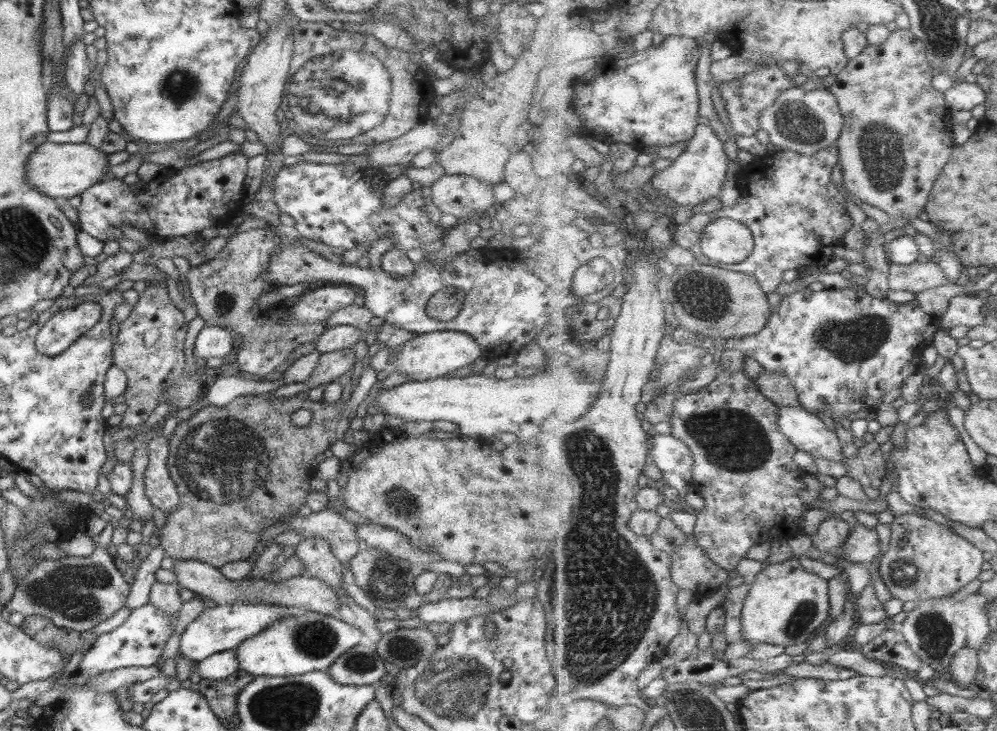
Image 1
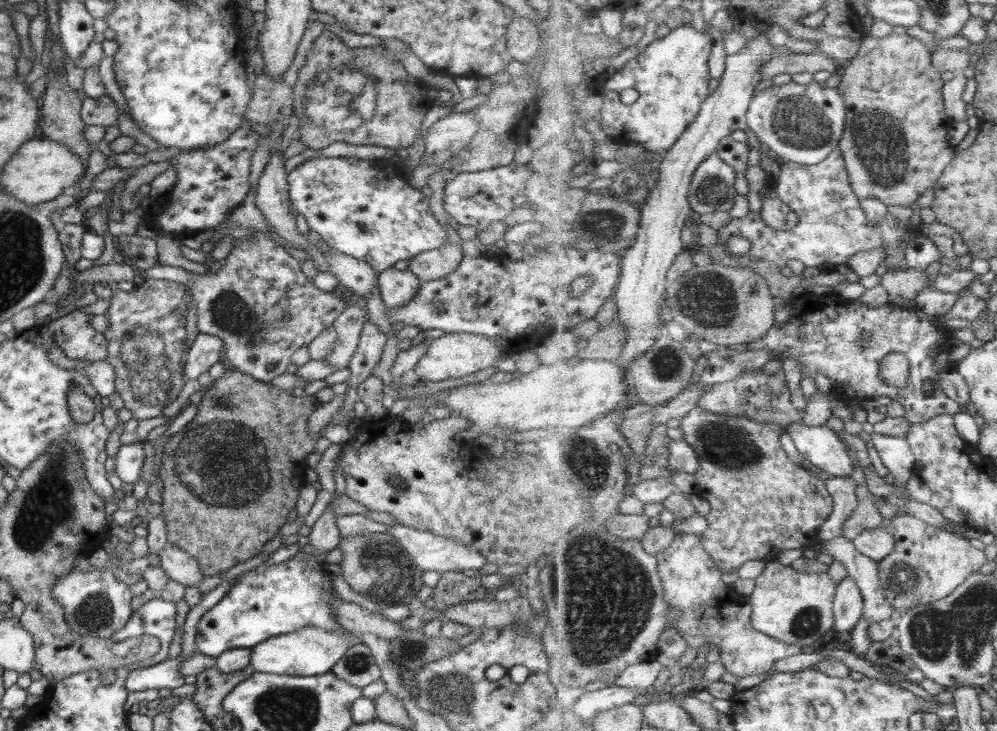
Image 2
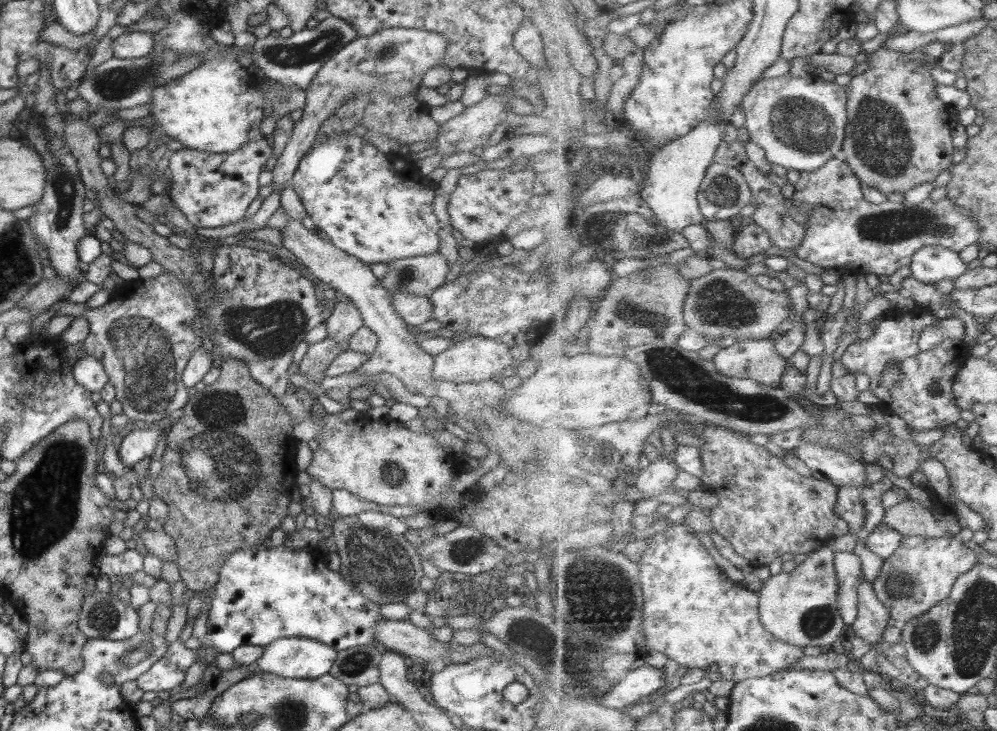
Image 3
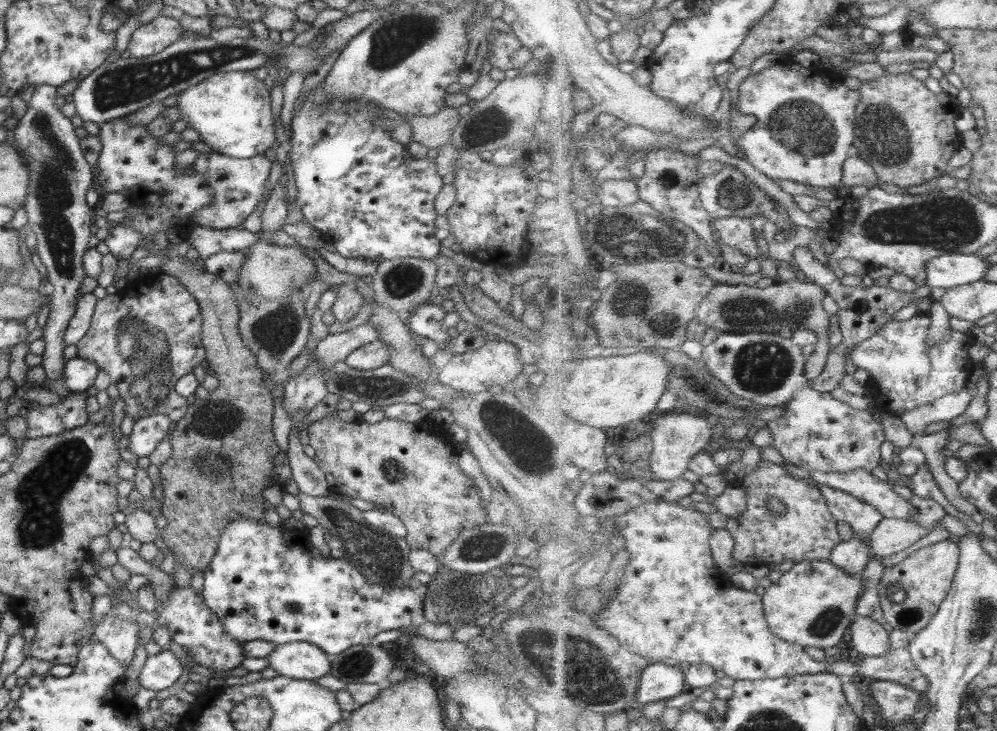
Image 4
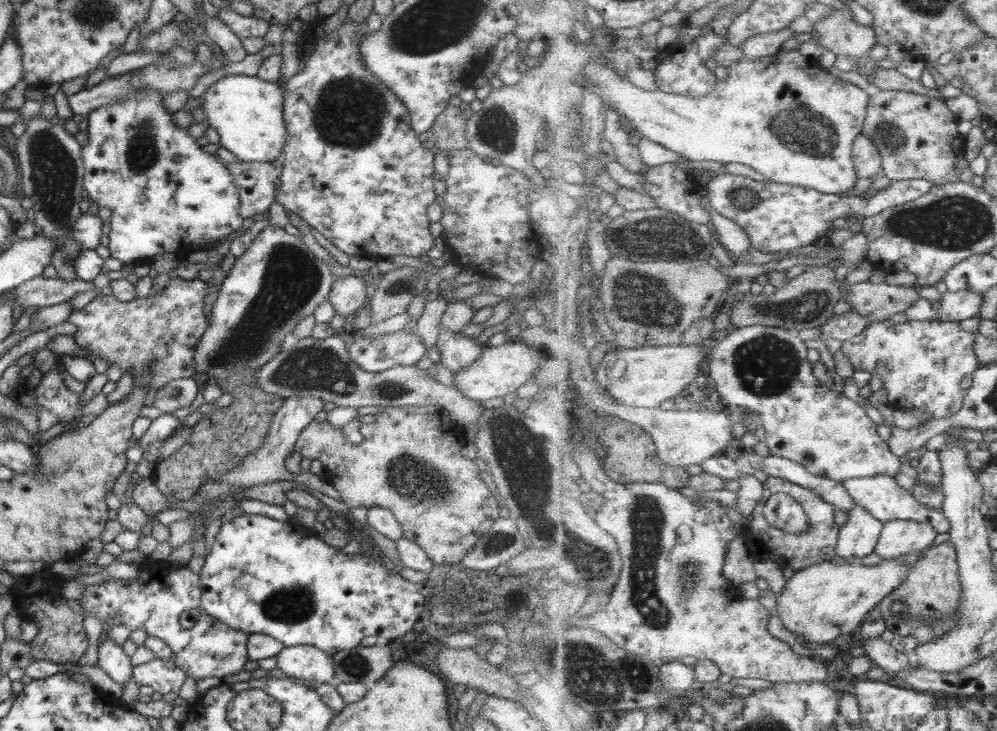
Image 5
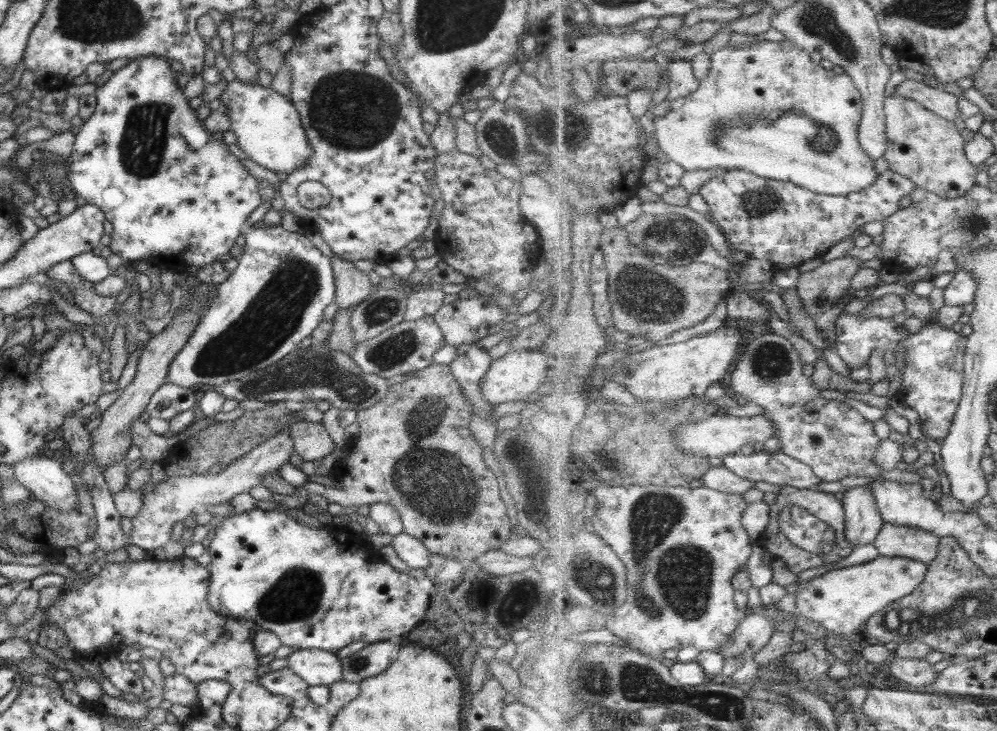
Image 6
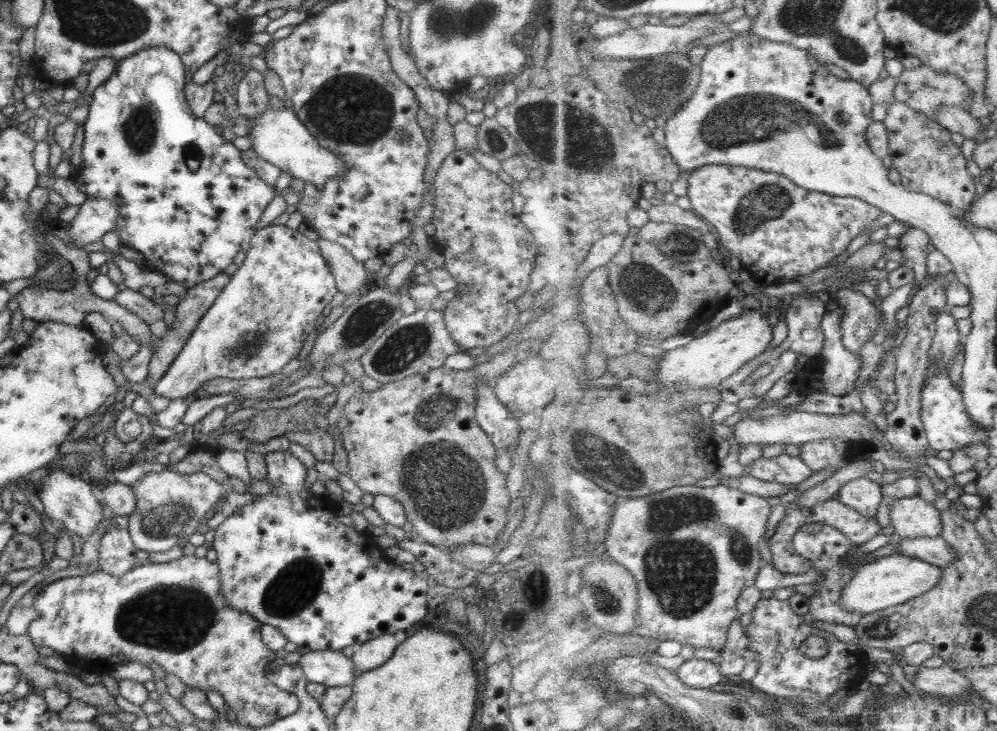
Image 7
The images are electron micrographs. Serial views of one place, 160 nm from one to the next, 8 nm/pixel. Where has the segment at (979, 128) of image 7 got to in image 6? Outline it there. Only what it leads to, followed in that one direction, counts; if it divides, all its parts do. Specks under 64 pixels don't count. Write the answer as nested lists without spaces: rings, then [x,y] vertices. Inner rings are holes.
[[[907,79],[897,87],[896,94],[916,99],[923,106],[949,121],[961,117],[959,98],[955,94],[945,92],[940,86],[931,87],[923,81]]]

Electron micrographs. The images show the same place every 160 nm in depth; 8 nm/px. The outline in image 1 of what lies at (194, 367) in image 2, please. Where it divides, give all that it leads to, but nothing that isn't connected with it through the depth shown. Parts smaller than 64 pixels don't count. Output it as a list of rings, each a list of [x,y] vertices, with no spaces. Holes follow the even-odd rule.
[[[203,325],[195,337],[192,349],[194,358],[223,358],[231,352],[234,337],[229,330],[218,326]]]

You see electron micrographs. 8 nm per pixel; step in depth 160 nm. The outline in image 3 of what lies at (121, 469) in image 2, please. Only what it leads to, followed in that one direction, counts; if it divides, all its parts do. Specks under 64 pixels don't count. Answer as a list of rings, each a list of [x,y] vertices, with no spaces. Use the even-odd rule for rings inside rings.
[[[148,423],[147,428],[139,428],[138,430],[129,431],[118,446],[118,458],[127,468],[131,468],[133,464],[137,464],[139,460],[143,460],[153,452],[157,438],[161,436],[162,428],[155,423]]]

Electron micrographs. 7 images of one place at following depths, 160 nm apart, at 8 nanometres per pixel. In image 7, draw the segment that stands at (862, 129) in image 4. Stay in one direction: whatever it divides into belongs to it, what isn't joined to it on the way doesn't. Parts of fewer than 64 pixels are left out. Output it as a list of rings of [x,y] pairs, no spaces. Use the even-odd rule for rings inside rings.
[[[896,99],[888,106],[884,124],[889,132],[892,166],[902,178],[901,185],[912,192],[937,198],[957,212],[969,211],[976,198],[975,178],[967,170],[967,158],[951,140],[952,132]]]

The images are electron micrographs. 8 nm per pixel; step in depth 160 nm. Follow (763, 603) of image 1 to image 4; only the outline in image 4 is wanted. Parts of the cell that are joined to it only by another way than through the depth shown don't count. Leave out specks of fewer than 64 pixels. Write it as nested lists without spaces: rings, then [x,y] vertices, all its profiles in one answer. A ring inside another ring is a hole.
[[[829,559],[795,562],[764,594],[765,618],[773,634],[786,642],[818,649],[842,645],[845,629],[852,626],[857,602],[866,590],[861,575],[844,571]]]

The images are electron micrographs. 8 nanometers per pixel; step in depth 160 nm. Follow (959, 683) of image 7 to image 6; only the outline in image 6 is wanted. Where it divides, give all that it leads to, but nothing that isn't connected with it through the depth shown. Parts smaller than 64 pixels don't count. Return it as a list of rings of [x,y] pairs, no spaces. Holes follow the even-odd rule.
[[[895,654],[887,663],[889,673],[899,681],[917,688],[929,687],[937,681],[935,668],[925,659],[903,658]]]

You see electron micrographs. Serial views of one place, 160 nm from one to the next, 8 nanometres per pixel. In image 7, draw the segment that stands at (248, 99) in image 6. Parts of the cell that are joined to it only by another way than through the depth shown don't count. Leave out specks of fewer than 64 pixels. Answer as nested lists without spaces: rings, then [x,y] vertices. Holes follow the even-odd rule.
[[[268,109],[255,119],[249,120],[250,126],[247,136],[251,138],[251,149],[257,157],[268,162],[283,174],[311,183],[314,188],[322,188],[328,180],[341,175],[345,171],[345,164],[341,156],[329,152],[319,146],[315,138],[305,129],[305,126],[295,117],[292,110]]]

